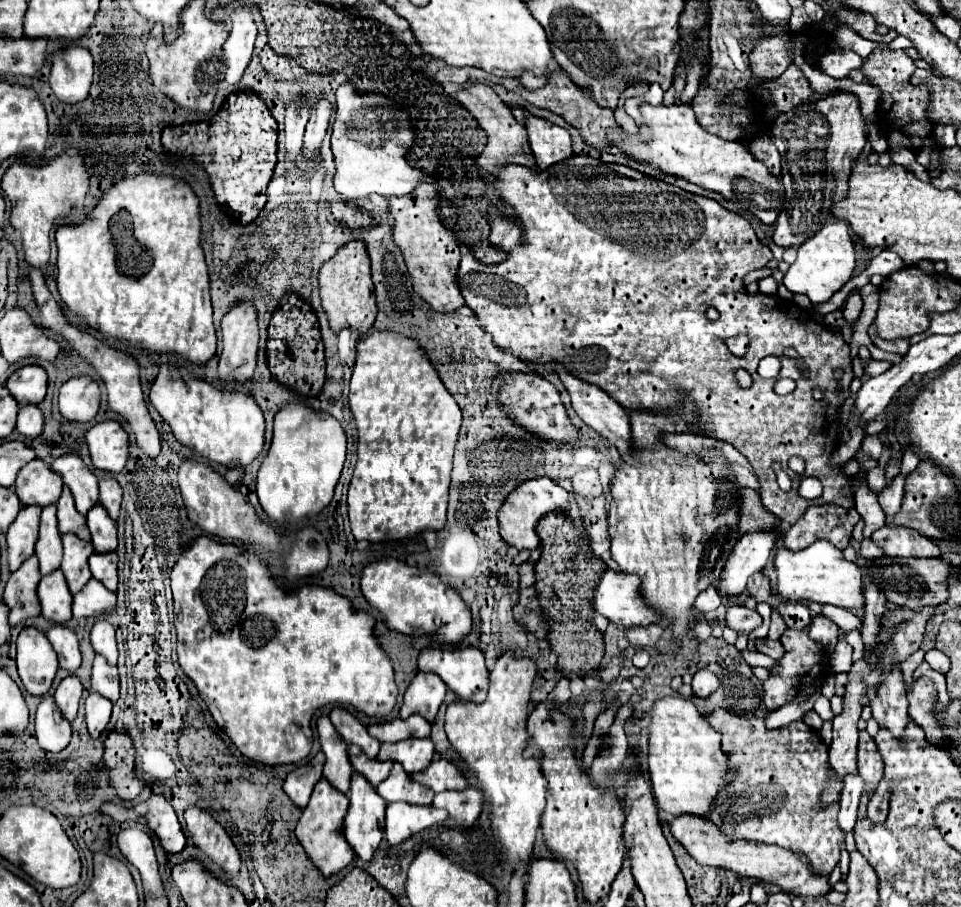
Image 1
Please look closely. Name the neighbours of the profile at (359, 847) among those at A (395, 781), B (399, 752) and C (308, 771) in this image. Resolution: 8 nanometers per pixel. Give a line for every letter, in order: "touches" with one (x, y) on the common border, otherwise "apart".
A: touches (380, 796)
B: apart
C: apart

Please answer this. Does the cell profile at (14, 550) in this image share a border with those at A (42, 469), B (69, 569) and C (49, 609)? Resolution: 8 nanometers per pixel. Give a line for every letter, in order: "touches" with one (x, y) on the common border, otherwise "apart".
A: touches (31, 505)
B: apart
C: apart

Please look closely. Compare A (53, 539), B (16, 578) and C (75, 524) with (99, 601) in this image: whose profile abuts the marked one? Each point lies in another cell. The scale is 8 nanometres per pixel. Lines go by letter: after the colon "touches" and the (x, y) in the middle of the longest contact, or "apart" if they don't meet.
A: apart
B: apart
C: apart

